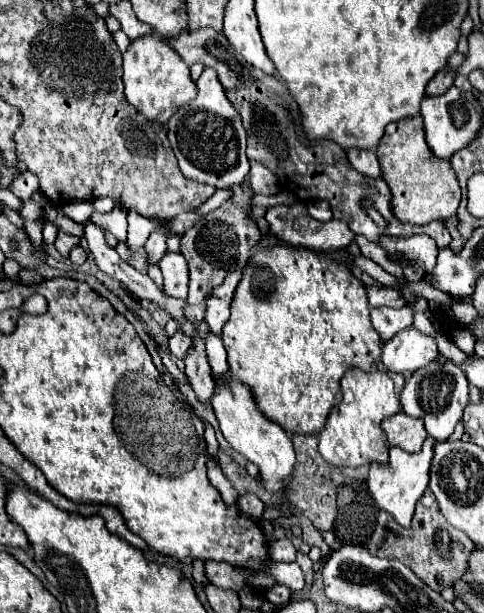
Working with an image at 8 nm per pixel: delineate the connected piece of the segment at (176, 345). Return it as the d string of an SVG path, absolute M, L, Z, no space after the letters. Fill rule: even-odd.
M178 331L178 333L174 333L170 337L170 353L172 353L172 357L184 359L186 353L188 353L188 347L190 347L190 337L186 337L182 331Z

